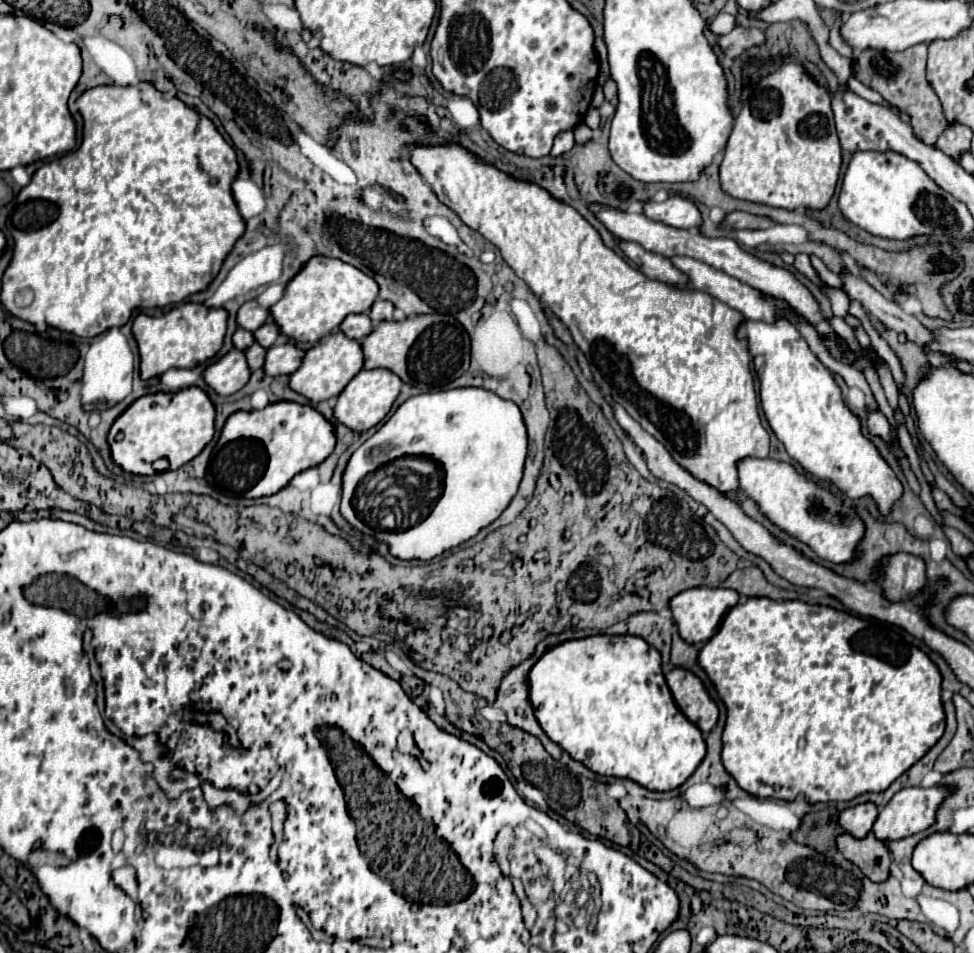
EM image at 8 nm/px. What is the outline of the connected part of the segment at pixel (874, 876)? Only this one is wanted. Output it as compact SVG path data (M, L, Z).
M872 832L862 840L840 834L836 844L844 858L854 862L872 882L884 882L890 876L890 850Z

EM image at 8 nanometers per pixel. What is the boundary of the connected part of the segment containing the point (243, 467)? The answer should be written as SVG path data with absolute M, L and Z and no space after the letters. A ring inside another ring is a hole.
M274 402L262 410L234 412L222 430L206 480L226 496L262 498L282 490L296 474L324 462L336 446L334 426L312 406Z

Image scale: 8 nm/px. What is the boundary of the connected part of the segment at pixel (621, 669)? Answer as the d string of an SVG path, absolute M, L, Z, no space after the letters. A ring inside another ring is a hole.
M590 636L590 638L584 638L584 640L570 640L570 642L564 642L556 648L552 648L550 652L546 652L536 664L534 668L530 670L530 676L528 676L528 684L530 684L530 702L534 706L534 712L536 712L536 718L542 726L542 730L550 736L550 740L554 740L564 752L568 752L574 760L582 762L586 768L590 768L592 772L596 774L602 774L602 776L616 776L616 778L630 778L634 782L638 782L640 786L648 788L648 790L658 790L658 792L664 792L664 790L674 790L678 786L682 786L692 774L694 770L698 768L698 764L702 762L702 758L706 756L706 742L702 738L702 732L696 724L692 724L684 714L682 710L676 706L674 702L674 696L664 680L664 674L662 674L662 664L660 664L660 654L658 650L650 648L646 644L646 640L642 638L630 638L630 636Z

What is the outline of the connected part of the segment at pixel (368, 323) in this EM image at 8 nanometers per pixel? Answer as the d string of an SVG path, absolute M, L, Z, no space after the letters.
M350 314L342 324L340 324L340 330L348 336L348 338L354 338L354 340L364 340L372 330L372 320L368 314Z

